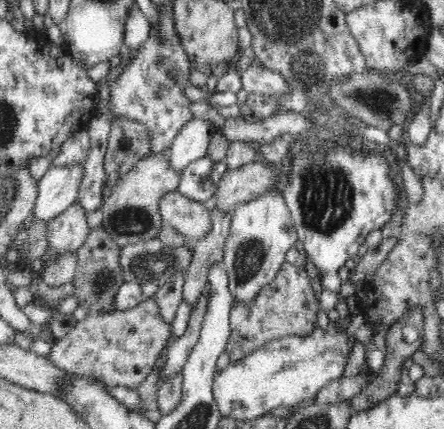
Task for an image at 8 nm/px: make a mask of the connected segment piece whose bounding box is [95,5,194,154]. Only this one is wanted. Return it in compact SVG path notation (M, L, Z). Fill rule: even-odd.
M173 5L168 6L168 9L162 9L158 17L160 20L156 26L151 26L148 40L138 48L136 56L112 82L109 101L100 104L98 112L95 113L108 114L110 124L118 117L128 117L144 123L151 135L146 154L169 150L176 134L190 119L194 118L190 111L191 101L184 95L182 87L189 78L192 61L184 52L179 37L175 33L172 21Z

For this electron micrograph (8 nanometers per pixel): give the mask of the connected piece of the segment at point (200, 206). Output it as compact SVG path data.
M179 192L169 193L161 201L161 215L163 224L172 226L192 243L210 232L212 217L209 205L189 199Z

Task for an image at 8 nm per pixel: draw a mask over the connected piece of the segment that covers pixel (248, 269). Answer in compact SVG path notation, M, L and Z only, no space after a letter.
M280 190L261 194L256 200L238 205L231 215L222 265L227 271L228 288L233 298L233 308L236 308L253 301L276 278L285 261L286 252L296 246L299 238L290 209Z

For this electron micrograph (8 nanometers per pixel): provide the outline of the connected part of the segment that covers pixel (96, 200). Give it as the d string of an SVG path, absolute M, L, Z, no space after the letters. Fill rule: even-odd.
M87 152L88 158L83 164L84 174L78 186L78 202L85 207L86 212L100 208L102 200L102 186L106 182L106 169L102 152Z

